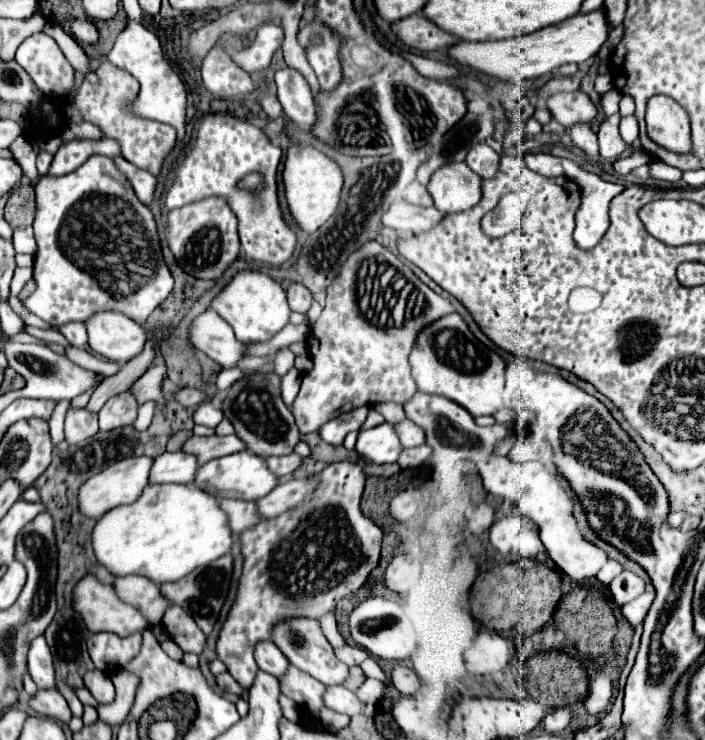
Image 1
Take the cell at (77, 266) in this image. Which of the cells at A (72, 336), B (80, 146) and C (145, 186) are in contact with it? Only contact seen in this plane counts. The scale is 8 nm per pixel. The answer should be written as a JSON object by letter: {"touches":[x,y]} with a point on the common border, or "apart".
{"A":{"touches":[70,321]},"B":{"touches":[81,164]},"C":{"touches":[138,197]}}

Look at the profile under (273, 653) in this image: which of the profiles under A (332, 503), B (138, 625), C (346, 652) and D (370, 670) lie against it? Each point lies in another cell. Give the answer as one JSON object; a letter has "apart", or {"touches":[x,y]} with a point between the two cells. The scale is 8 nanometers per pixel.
{"A":{"touches":[254,651]},"B":"apart","C":"apart","D":"apart"}

